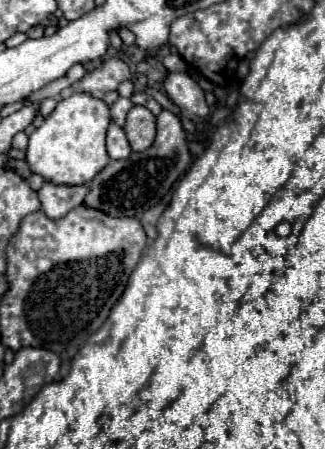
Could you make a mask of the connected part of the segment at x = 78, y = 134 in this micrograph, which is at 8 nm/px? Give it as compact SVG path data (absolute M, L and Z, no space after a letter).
M76 93L62 99L56 109L46 117L28 141L26 163L32 173L44 177L48 183L60 185L86 185L90 183L110 161L106 153L106 131L110 123L110 109L104 101L90 97L88 93Z

